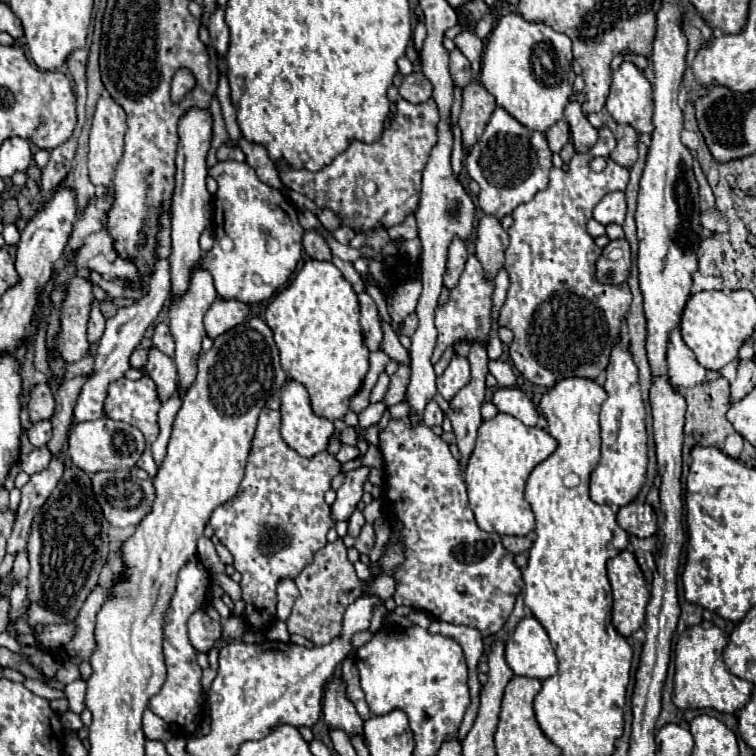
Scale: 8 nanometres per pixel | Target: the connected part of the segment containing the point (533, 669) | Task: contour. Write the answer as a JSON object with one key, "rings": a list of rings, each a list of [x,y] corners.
{"rings":[[[526,617],[518,623],[512,639],[506,643],[506,663],[514,675],[540,681],[558,671],[558,659],[550,639],[534,617]]]}

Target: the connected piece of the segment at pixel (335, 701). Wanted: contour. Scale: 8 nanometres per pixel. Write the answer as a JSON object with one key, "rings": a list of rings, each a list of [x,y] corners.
{"rings":[[[328,681],[324,693],[324,719],[330,729],[342,729],[348,737],[362,735],[362,717],[344,693],[344,681]]]}

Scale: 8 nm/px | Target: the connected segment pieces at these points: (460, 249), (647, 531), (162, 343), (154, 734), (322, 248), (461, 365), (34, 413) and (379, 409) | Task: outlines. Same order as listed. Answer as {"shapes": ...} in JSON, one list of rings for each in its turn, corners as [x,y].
{"shapes":[[[[454,239],[450,243],[450,249],[448,249],[448,265],[446,265],[446,271],[444,271],[444,285],[448,289],[458,285],[458,279],[460,279],[464,265],[466,265],[466,259],[468,259],[468,251],[466,251],[464,241]]],[[[632,501],[618,511],[618,525],[628,531],[630,535],[636,535],[640,539],[652,537],[658,531],[656,513],[648,503]]],[[[158,323],[156,329],[154,329],[154,337],[152,337],[152,343],[156,349],[160,349],[164,355],[168,357],[174,357],[174,339],[170,335],[170,329],[166,323]]],[[[150,709],[144,711],[142,725],[144,725],[144,735],[148,739],[160,739],[160,741],[168,741],[170,739],[170,733],[168,733],[166,723],[156,713],[152,713]]],[[[306,231],[304,249],[312,259],[318,259],[318,261],[330,261],[332,259],[328,243],[320,231]]],[[[452,357],[448,369],[444,371],[444,375],[436,381],[436,387],[438,387],[438,393],[450,401],[454,399],[454,395],[466,385],[470,383],[470,365],[468,365],[468,359],[466,357]]],[[[36,385],[30,391],[28,399],[28,415],[32,423],[38,423],[42,419],[50,419],[56,409],[56,399],[54,393],[48,385]]],[[[372,403],[372,405],[368,405],[364,411],[358,413],[358,427],[366,429],[366,427],[378,423],[380,417],[382,417],[382,413],[384,413],[384,409],[386,409],[384,403]]]]}

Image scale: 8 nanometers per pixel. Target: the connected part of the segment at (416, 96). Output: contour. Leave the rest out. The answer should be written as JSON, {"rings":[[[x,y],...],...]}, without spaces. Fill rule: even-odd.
{"rings":[[[412,73],[404,77],[398,91],[410,103],[424,103],[432,97],[432,83],[422,73]]]}

